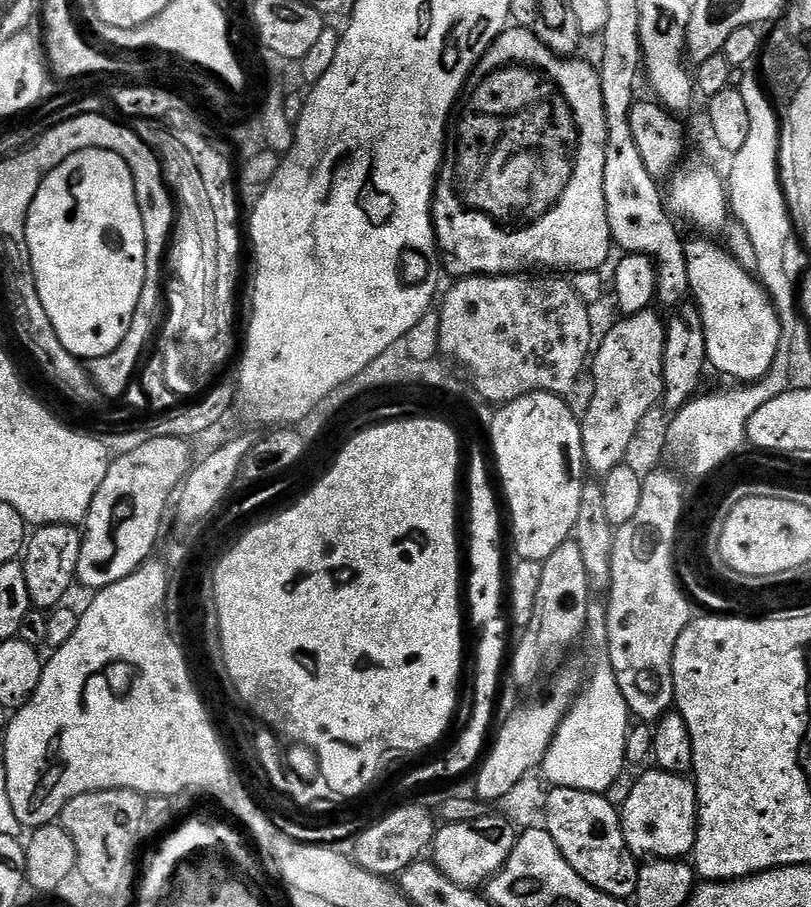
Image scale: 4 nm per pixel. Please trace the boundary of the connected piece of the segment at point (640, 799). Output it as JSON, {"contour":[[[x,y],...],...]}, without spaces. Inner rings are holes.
{"contour":[[[651,771],[637,778],[624,805],[619,805],[622,834],[637,858],[679,860],[691,853],[696,841],[696,786],[688,776]]]}

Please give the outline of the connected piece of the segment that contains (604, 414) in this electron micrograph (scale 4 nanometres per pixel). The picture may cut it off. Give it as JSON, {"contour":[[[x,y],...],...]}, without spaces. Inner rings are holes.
{"contour":[[[647,310],[645,312],[639,312],[633,316],[624,316],[617,319],[613,326],[605,337],[598,340],[598,343],[594,348],[594,355],[590,360],[590,372],[592,368],[592,397],[588,400],[588,409],[585,410],[584,416],[582,412],[582,419],[580,420],[580,429],[582,430],[582,450],[584,451],[584,462],[587,471],[591,473],[593,477],[603,478],[608,475],[610,470],[614,470],[618,465],[625,463],[625,457],[627,456],[630,447],[633,446],[634,441],[637,439],[637,432],[640,429],[640,424],[643,422],[643,418],[654,407],[657,407],[661,403],[664,394],[664,343],[666,342],[666,334],[664,333],[666,324],[660,316],[656,313],[656,310]]]}

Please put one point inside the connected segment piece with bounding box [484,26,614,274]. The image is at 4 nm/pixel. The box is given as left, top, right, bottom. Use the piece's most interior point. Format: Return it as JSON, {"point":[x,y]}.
{"point":[576,237]}

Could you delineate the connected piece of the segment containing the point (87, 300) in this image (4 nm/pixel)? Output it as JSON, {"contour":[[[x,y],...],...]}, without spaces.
{"contour":[[[101,148],[82,150],[66,158],[44,179],[30,206],[26,242],[38,298],[46,306],[46,318],[50,318],[54,334],[58,334],[58,342],[81,362],[91,362],[118,350],[126,330],[130,330],[146,278],[146,237],[130,166],[118,154]]]}

